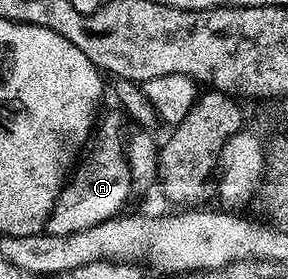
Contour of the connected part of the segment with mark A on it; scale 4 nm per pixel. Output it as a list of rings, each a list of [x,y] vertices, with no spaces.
[[[108,117],[103,121],[104,118],[99,122],[90,144],[83,150],[82,160],[75,166],[70,180],[58,195],[48,220],[47,232],[74,235],[78,231],[86,231],[86,227],[94,227],[125,212],[124,204],[133,196],[125,153],[126,133],[120,130],[118,118]]]

